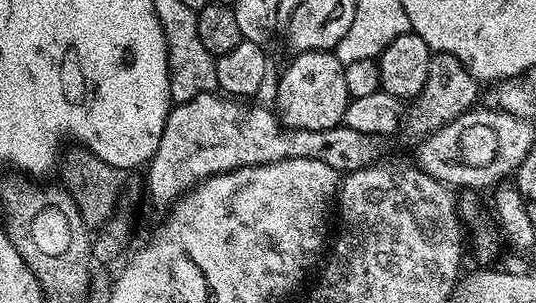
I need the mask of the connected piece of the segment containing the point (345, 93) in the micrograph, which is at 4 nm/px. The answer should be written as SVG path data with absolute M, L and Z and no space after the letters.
M334 51L300 52L295 61L279 76L279 85L275 88L274 111L284 128L293 130L329 130L343 124L343 115L351 100L349 86L345 86L345 65L338 60Z

